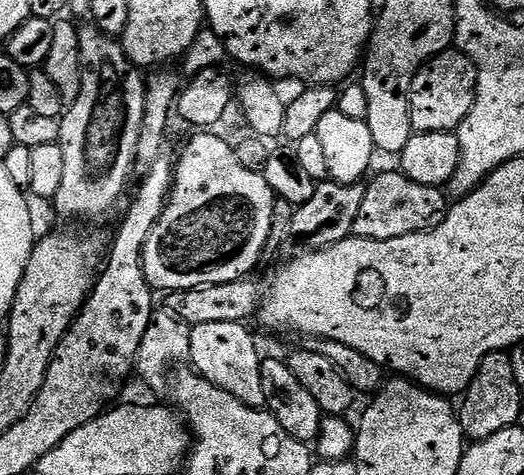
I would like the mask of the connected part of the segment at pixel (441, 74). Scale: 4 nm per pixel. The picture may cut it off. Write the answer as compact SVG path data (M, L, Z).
M460 50L441 52L432 56L417 71L411 86L409 105L411 106L411 126L414 132L456 132L457 127L471 114L471 106L477 97L477 71L471 58L464 56Z

